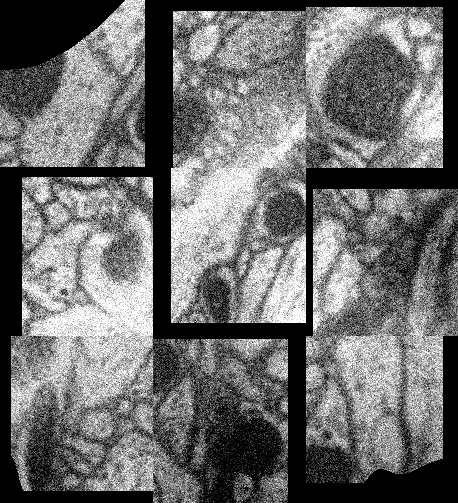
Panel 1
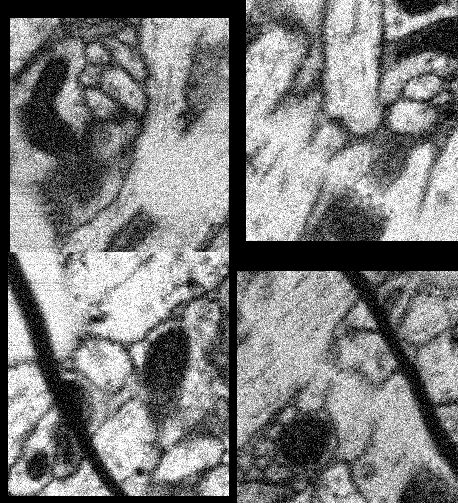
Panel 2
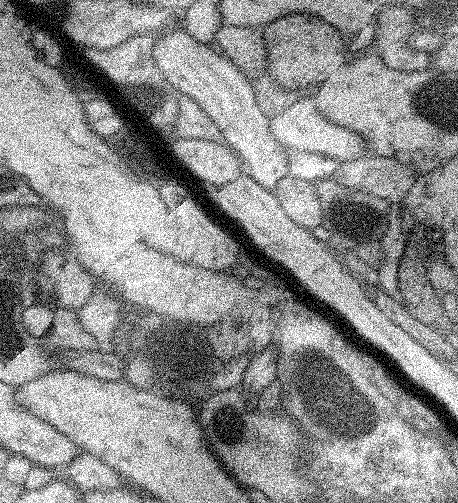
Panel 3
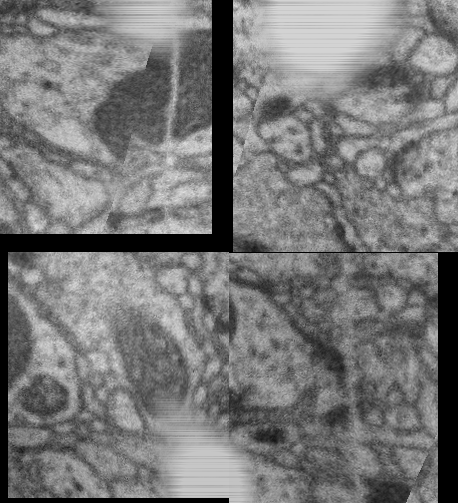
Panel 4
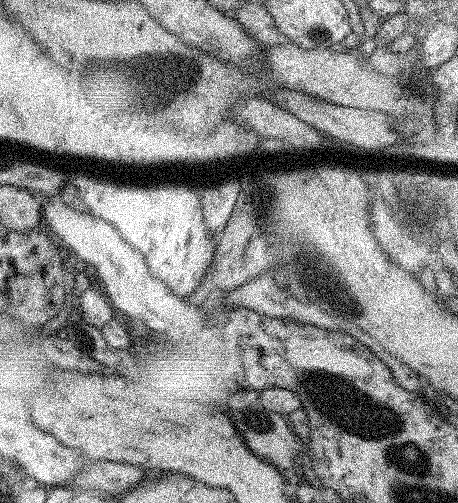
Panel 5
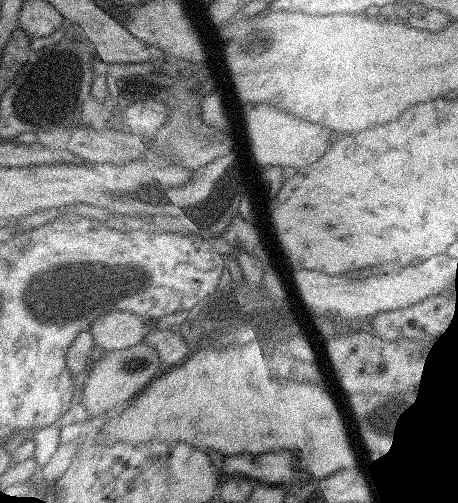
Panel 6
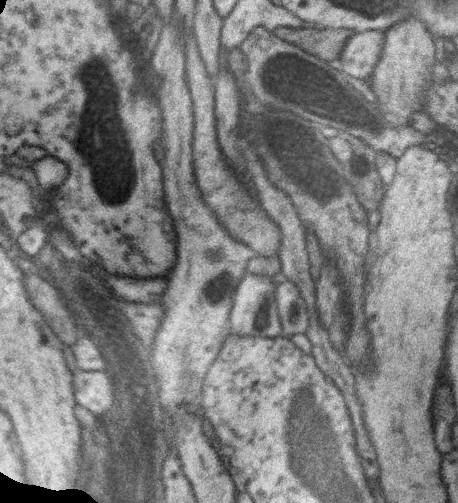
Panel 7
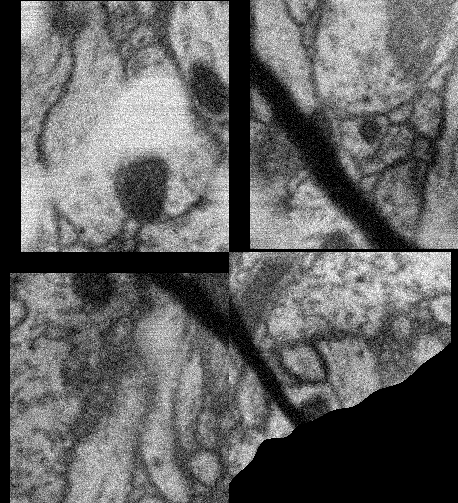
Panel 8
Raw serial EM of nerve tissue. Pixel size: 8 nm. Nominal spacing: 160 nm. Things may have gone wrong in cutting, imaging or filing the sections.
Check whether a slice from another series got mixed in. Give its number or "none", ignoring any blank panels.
4

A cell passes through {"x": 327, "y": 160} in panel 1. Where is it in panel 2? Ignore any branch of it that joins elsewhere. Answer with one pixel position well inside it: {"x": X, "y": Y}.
{"x": 132, "y": 97}

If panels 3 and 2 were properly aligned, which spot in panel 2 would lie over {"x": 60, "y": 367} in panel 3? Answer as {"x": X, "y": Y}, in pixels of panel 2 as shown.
{"x": 338, "y": 88}

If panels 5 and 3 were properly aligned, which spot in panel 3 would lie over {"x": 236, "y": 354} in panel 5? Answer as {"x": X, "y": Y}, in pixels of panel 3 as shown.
{"x": 225, "y": 329}

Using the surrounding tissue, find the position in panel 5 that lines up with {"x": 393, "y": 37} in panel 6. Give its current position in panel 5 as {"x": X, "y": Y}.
{"x": 104, "y": 16}

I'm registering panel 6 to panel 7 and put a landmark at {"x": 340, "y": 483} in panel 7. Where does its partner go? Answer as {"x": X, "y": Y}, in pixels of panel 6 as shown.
{"x": 452, "y": 139}

